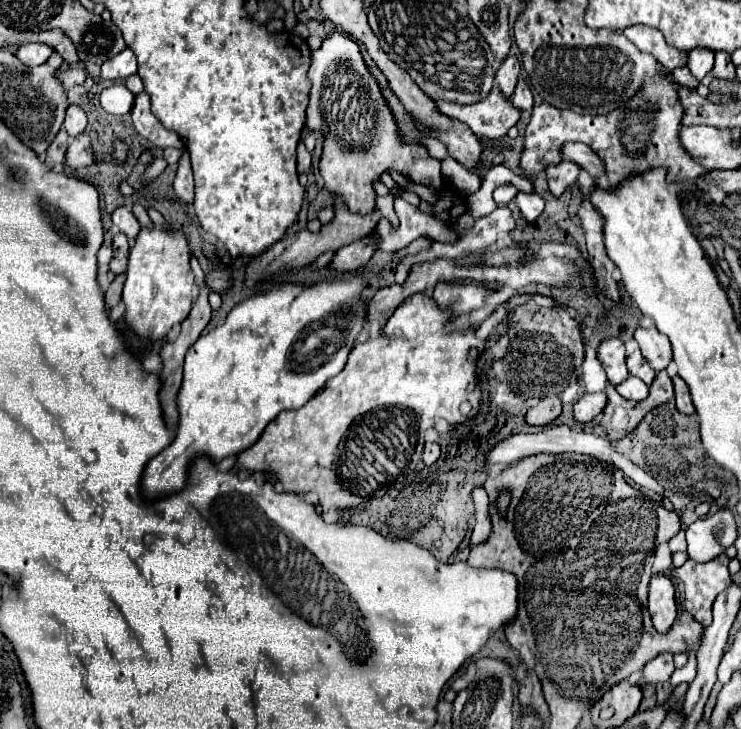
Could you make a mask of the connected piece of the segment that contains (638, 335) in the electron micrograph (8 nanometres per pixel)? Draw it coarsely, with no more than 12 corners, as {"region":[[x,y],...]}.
{"region":[[638,327],[634,339],[654,371],[672,361],[670,341],[656,327]]}

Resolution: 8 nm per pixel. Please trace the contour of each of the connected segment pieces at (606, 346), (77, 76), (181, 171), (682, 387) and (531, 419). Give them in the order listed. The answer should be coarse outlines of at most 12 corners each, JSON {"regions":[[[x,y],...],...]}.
{"regions":[[[616,337],[598,345],[598,359],[612,385],[628,377],[626,349]],[[60,69],[60,83],[70,89],[84,85],[84,69]],[[188,153],[178,163],[174,191],[182,203],[194,201]],[[674,377],[676,407],[684,415],[696,413],[688,385]],[[548,395],[526,413],[528,425],[548,425],[562,411],[562,399]]]}

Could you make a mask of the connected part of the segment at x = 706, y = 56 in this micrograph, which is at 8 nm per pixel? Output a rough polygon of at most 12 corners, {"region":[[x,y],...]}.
{"region":[[692,49],[688,69],[696,79],[704,79],[714,67],[710,49]]}

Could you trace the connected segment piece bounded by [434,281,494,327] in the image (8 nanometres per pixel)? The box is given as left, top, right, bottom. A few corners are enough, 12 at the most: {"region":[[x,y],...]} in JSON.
{"region":[[438,281],[434,297],[454,315],[474,317],[477,327],[494,291],[472,283]]}

